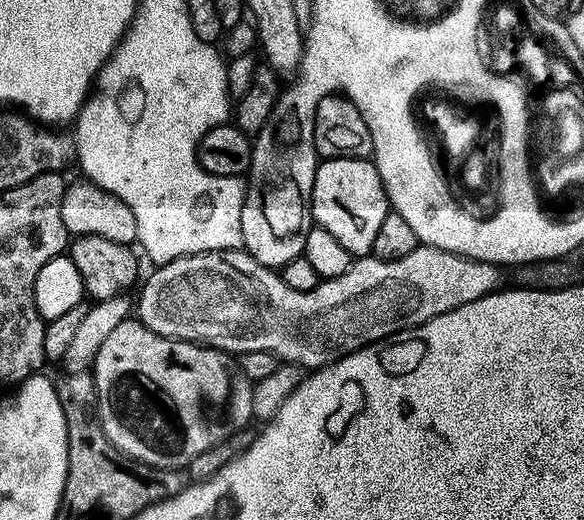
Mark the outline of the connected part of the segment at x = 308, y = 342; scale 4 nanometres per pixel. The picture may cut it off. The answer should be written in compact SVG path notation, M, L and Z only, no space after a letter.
M423 244L416 246L415 250L409 255L404 256L396 261L382 261L373 258L372 255L357 257L352 266L346 272L342 272L342 276L337 278L326 278L317 281L317 286L312 286L309 290L295 290L288 282L283 282L279 278L277 271L272 268L264 267L247 254L245 258L236 258L236 356L245 354L246 352L262 352L269 350L274 352L284 362L292 362L296 366L305 368L319 368L328 366L331 362L344 358L347 354L353 354L356 350L370 346L376 342L385 341L398 333L403 333L409 329L415 329L421 324L429 322L434 316L444 315L454 308L461 307L462 304L472 303L476 299L480 299L484 294L491 294L499 287L501 269L491 262L474 261L472 258L462 257L460 254L448 253L444 249L434 248L433 246L425 246Z

